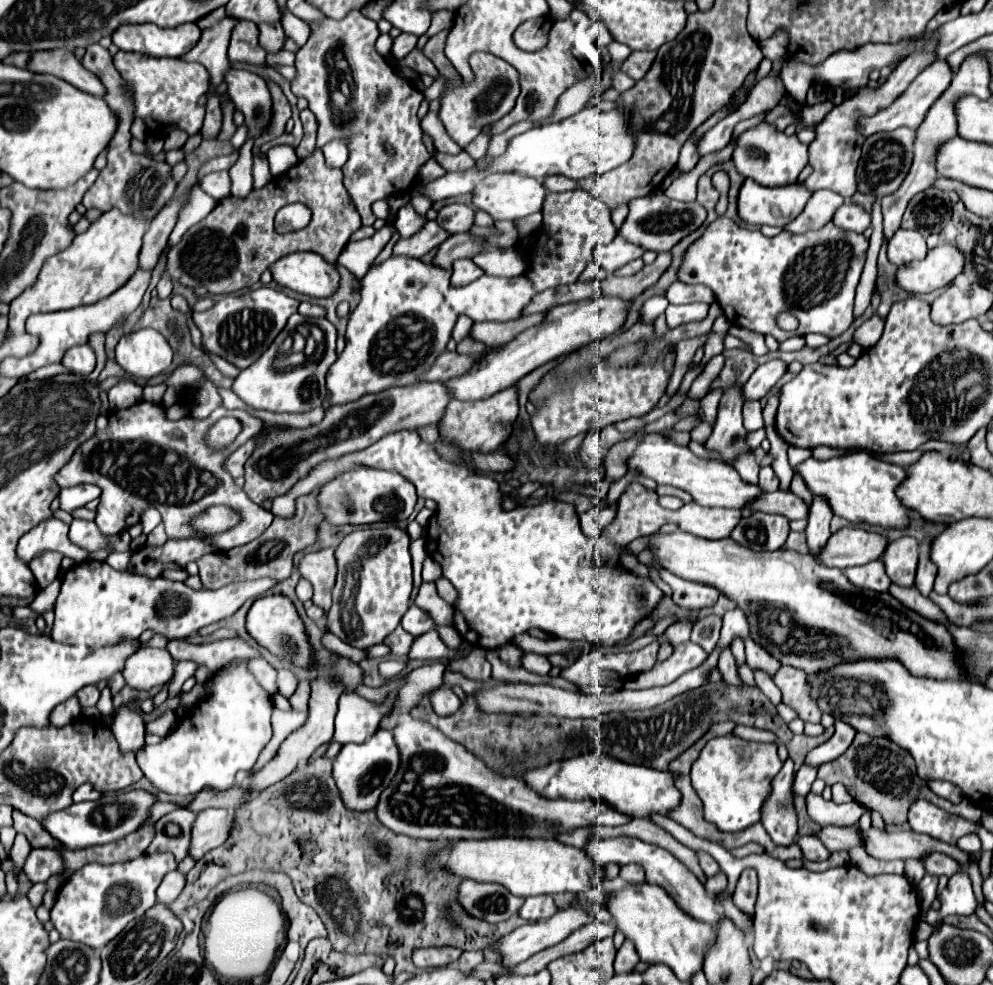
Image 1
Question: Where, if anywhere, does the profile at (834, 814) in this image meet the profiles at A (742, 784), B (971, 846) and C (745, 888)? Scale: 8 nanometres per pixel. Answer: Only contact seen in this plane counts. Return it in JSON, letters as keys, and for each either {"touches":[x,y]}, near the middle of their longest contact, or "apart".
{"A":"apart","B":"apart","C":"apart"}

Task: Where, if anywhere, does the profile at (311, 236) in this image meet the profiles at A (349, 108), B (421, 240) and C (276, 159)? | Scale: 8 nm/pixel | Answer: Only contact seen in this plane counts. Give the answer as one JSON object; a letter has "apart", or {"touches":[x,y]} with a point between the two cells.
{"A":{"touches":[350,197]},"B":"apart","C":{"touches":[288,170]}}

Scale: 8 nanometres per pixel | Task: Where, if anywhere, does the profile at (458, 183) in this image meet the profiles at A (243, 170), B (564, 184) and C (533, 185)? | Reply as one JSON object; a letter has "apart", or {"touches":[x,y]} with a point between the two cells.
{"A":"apart","B":{"touches":[561,175]},"C":{"touches":[506,172]}}

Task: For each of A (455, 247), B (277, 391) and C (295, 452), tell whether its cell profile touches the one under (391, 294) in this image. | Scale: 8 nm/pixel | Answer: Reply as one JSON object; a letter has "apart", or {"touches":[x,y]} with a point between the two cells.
{"A":{"touches":[437,266]},"B":{"touches":[327,373]},"C":{"touches":[373,393]}}

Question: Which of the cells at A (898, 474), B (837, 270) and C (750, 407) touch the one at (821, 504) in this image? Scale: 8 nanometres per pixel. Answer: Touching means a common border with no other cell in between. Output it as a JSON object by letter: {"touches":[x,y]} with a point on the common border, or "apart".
{"A":{"touches":[827,502]},"B":"apart","C":"apart"}

